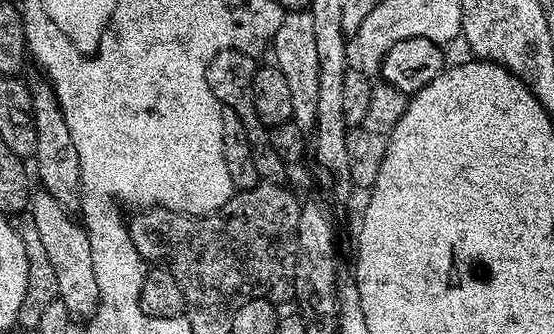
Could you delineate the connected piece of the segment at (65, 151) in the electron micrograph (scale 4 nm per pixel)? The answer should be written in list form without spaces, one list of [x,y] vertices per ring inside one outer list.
[[[47,81],[31,83],[32,94],[32,119],[36,129],[36,170],[40,173],[40,182],[43,189],[58,204],[64,206],[65,211],[74,212],[81,209],[82,187],[80,184],[80,165],[78,164],[78,152],[74,152],[74,144],[70,140],[70,130],[66,128],[64,113],[60,111],[60,102],[52,91]]]

